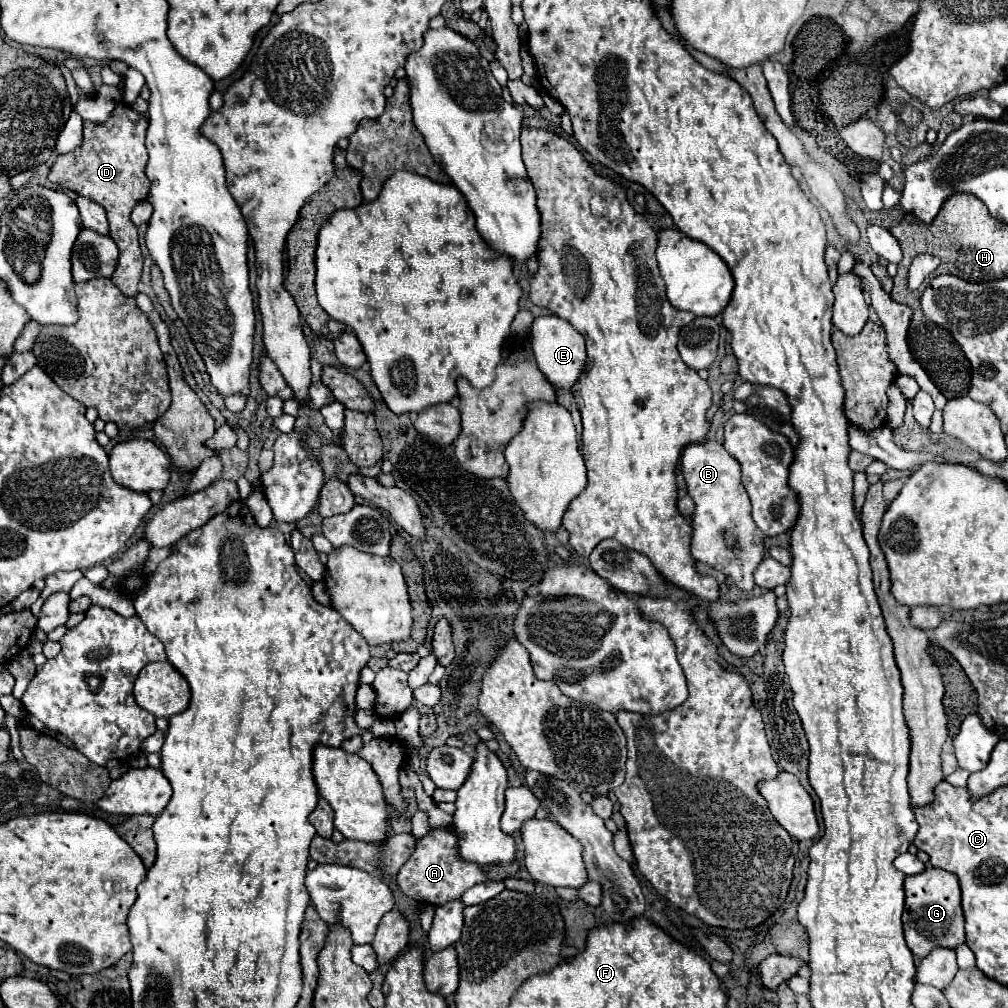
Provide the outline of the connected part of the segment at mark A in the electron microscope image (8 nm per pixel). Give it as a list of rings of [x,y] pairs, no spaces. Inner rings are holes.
[[[442,826],[442,828],[430,828],[430,832],[416,842],[416,850],[410,856],[410,860],[404,864],[404,868],[398,872],[396,882],[400,892],[416,900],[418,904],[442,906],[446,902],[460,900],[466,888],[472,888],[474,884],[484,884],[490,880],[506,880],[516,876],[518,870],[520,870],[518,860],[496,866],[482,866],[462,860],[458,850],[458,834],[454,832],[452,826]]]

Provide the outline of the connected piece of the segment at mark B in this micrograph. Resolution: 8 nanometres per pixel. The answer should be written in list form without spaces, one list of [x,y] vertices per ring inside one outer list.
[[[716,440],[688,444],[682,452],[682,474],[696,504],[692,528],[692,556],[722,570],[746,594],[754,590],[752,572],[764,556],[764,534],[750,516],[750,500],[740,482],[740,464]]]

